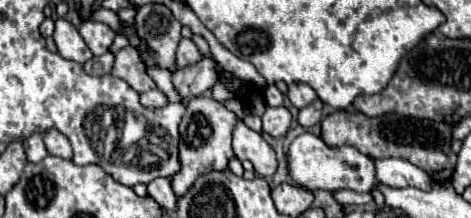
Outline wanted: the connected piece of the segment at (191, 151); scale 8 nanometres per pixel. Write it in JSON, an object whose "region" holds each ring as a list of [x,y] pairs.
{"region":[[[198,96],[190,98],[186,104],[186,114],[180,122],[180,144],[178,144],[178,162],[180,170],[170,176],[172,190],[178,198],[182,198],[198,176],[202,176],[208,170],[226,172],[228,162],[234,158],[232,150],[232,130],[238,122],[238,116],[224,108],[222,102],[210,98],[210,96]]]}

